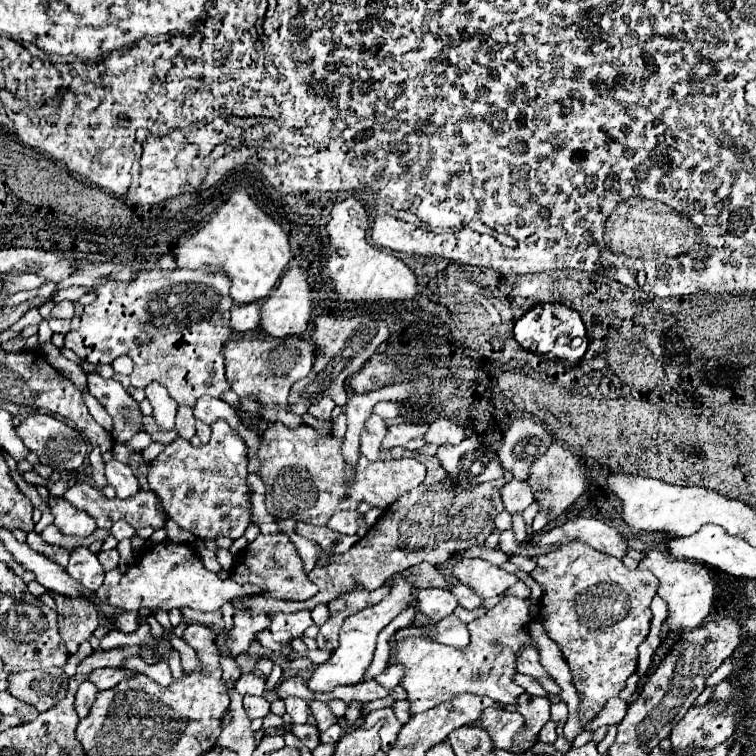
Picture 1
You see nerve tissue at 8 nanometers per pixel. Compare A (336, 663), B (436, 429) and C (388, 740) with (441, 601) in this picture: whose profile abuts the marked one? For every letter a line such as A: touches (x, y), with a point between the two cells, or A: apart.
A: touches (415, 597)
B: apart
C: apart

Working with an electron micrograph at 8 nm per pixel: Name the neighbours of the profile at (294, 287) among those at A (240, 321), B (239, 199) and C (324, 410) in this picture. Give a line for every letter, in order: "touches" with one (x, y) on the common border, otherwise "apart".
A: touches (259, 317)
B: touches (274, 288)
C: apart

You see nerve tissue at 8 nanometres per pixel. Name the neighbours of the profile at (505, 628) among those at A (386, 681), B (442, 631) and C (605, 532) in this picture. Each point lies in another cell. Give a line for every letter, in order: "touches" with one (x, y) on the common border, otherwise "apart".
A: touches (402, 667)
B: touches (450, 644)
C: apart

